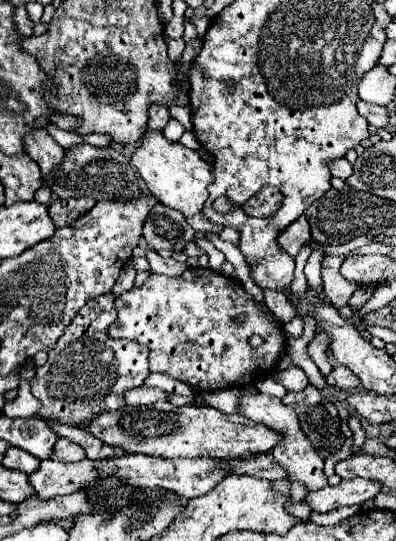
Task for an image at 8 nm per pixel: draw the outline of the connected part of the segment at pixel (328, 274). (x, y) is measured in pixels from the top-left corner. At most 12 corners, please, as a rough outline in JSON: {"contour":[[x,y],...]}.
{"contour":[[343,256],[322,261],[322,289],[334,307],[348,305],[358,289],[340,275]]}

